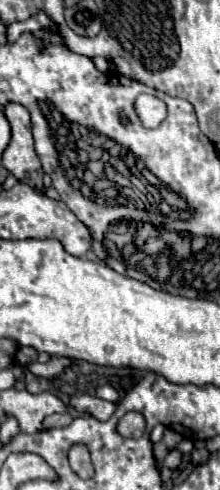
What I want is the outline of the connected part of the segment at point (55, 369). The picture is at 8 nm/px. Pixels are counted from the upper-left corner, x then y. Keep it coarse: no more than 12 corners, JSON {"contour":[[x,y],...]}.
{"contour":[[51,357],[47,363],[31,363],[29,371],[37,377],[57,377],[73,361]]}

